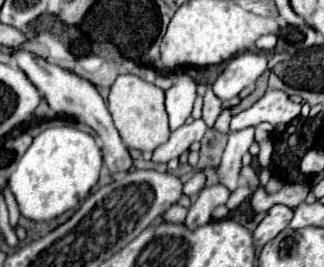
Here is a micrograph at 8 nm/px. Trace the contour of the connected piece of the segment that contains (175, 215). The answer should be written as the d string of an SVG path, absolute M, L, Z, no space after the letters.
M171 205L171 207L161 215L161 219L163 219L165 223L183 223L185 217L187 217L187 209L181 207L181 205Z

